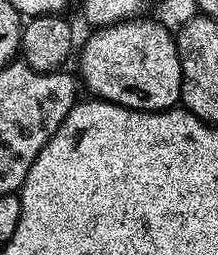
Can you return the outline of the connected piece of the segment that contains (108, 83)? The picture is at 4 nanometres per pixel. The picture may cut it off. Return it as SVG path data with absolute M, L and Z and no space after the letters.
M146 18L95 30L82 49L80 79L94 90L97 98L107 103L119 103L137 111L168 111L177 108L182 98L178 45L164 24Z

